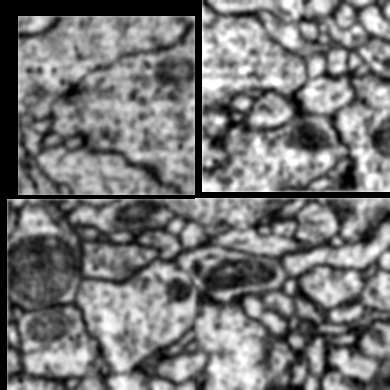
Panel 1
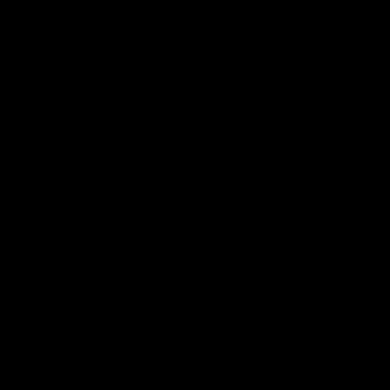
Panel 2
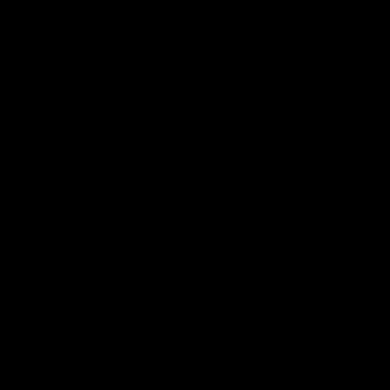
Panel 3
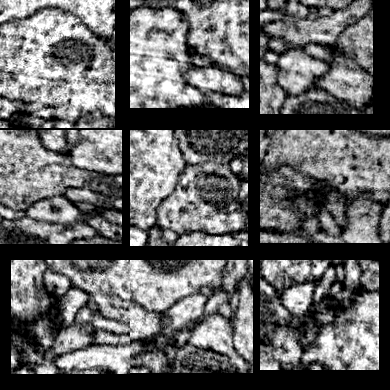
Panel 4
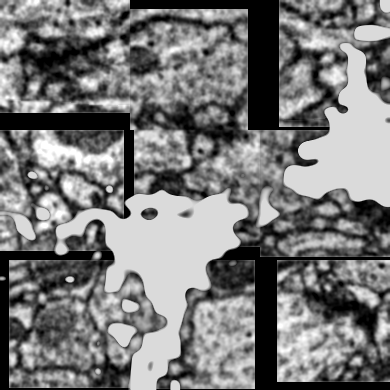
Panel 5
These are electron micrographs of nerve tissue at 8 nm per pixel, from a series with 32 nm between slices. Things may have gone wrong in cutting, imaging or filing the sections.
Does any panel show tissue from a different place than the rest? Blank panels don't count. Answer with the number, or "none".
none

